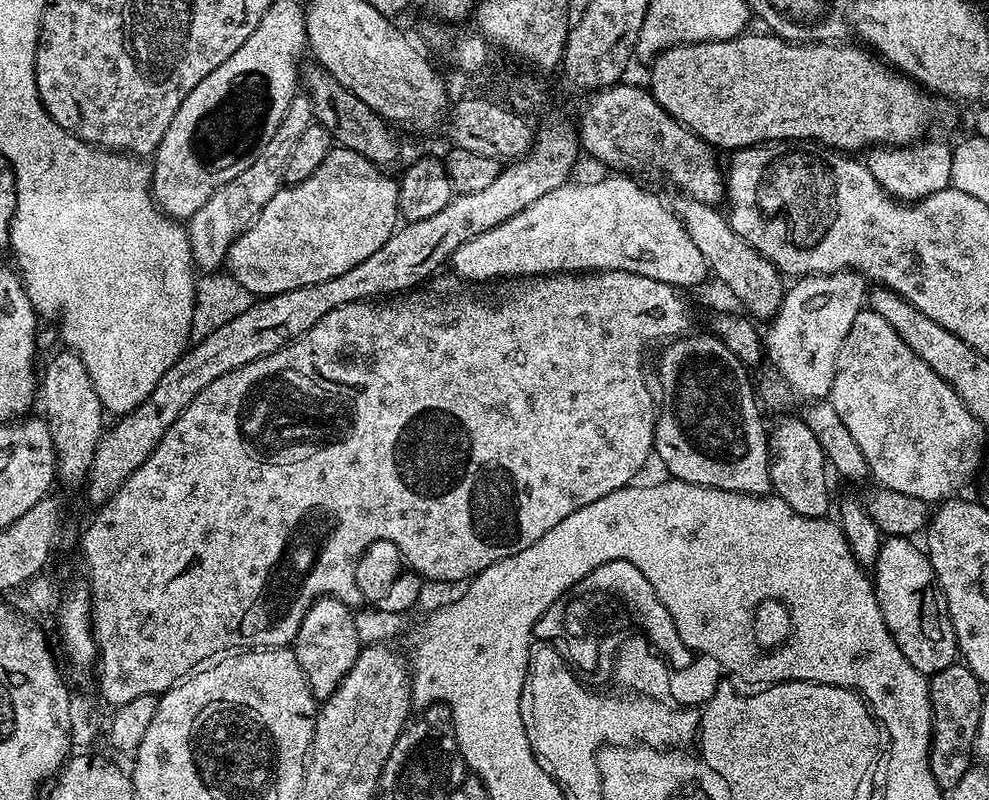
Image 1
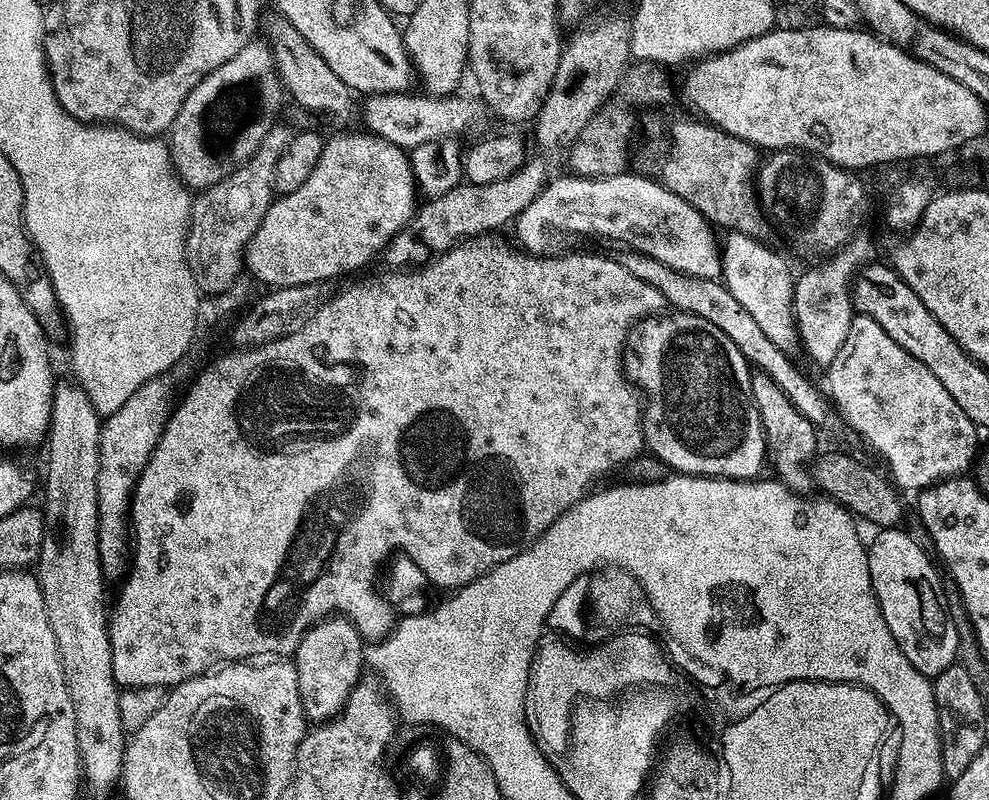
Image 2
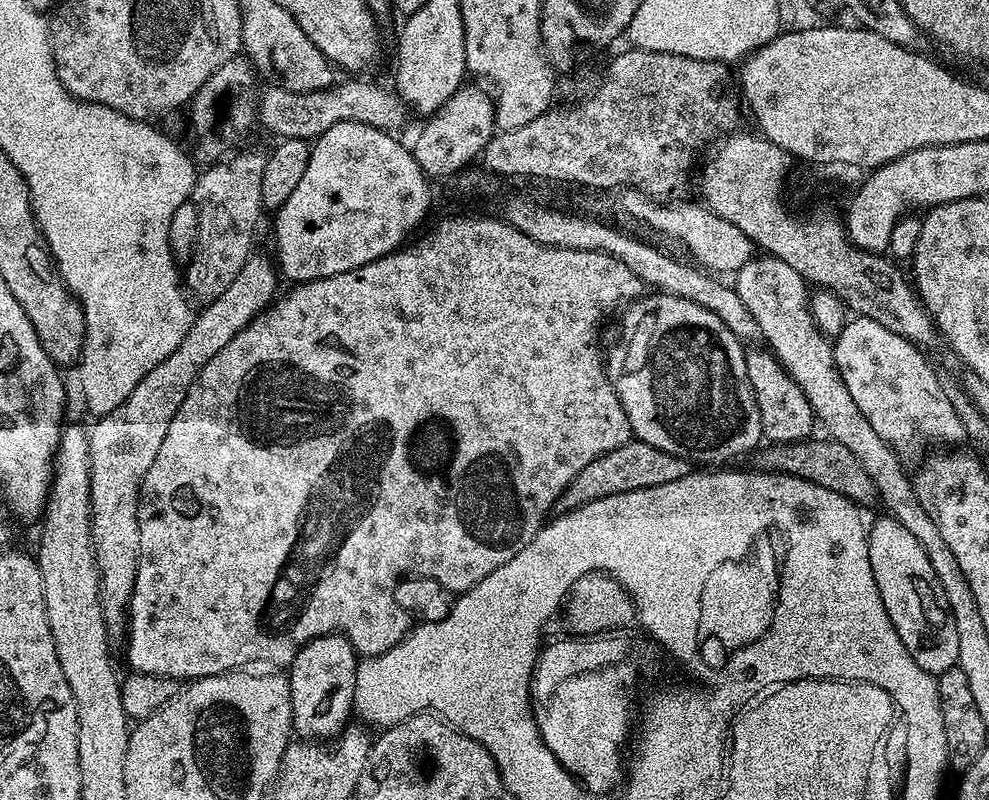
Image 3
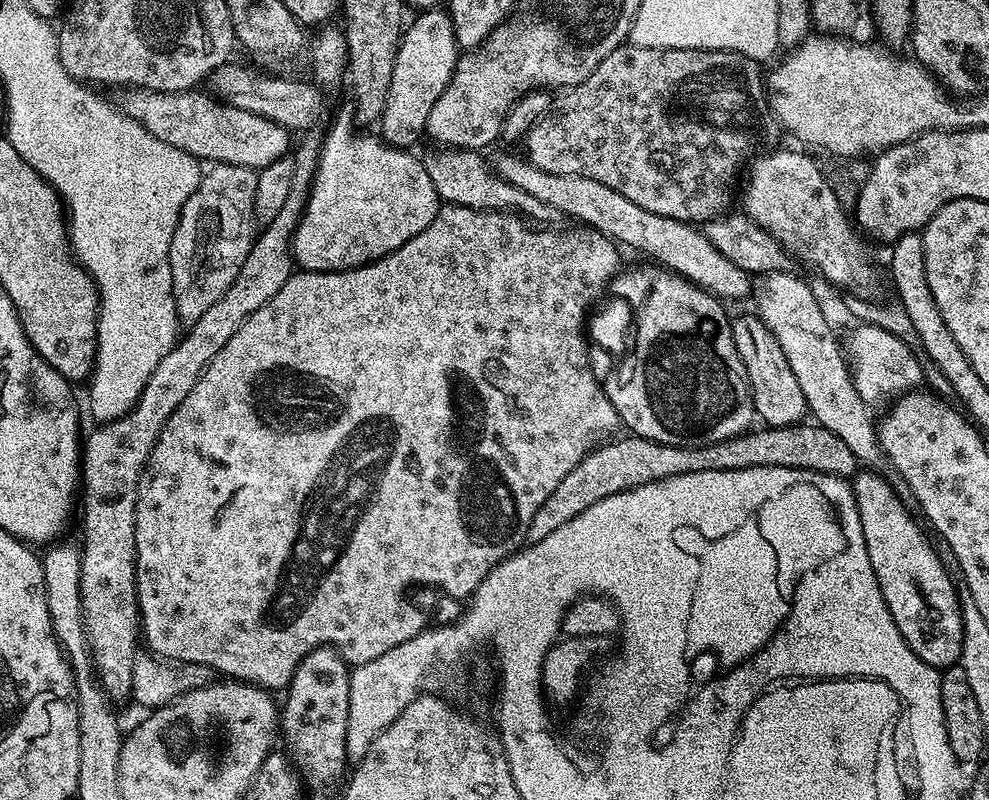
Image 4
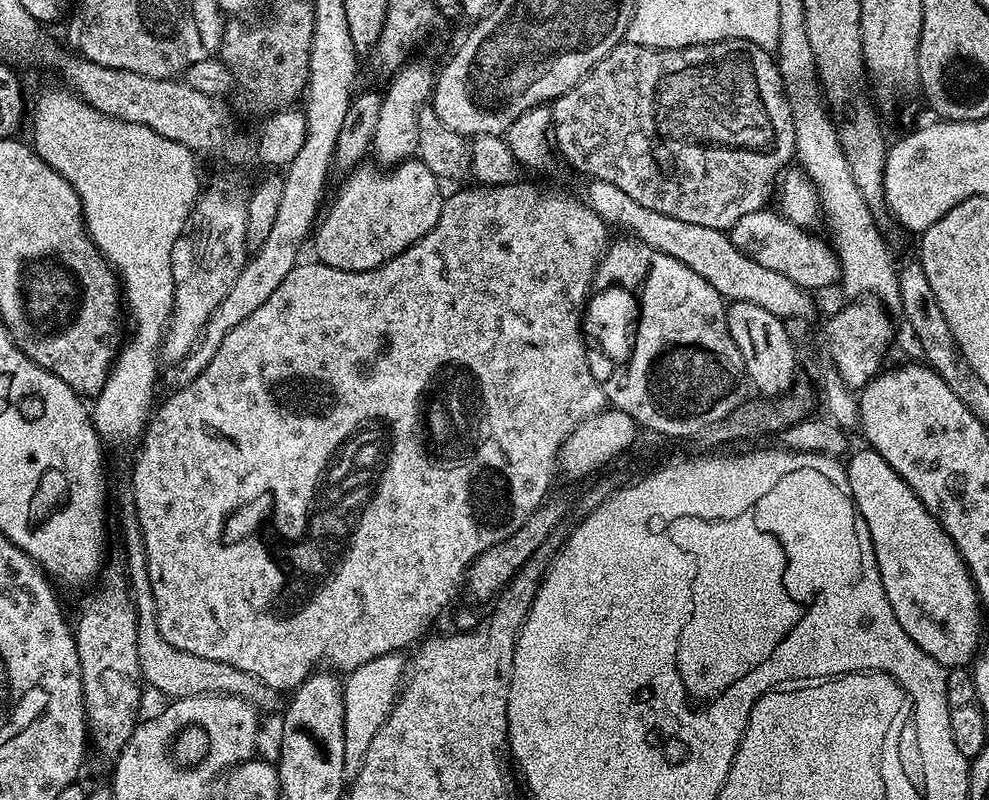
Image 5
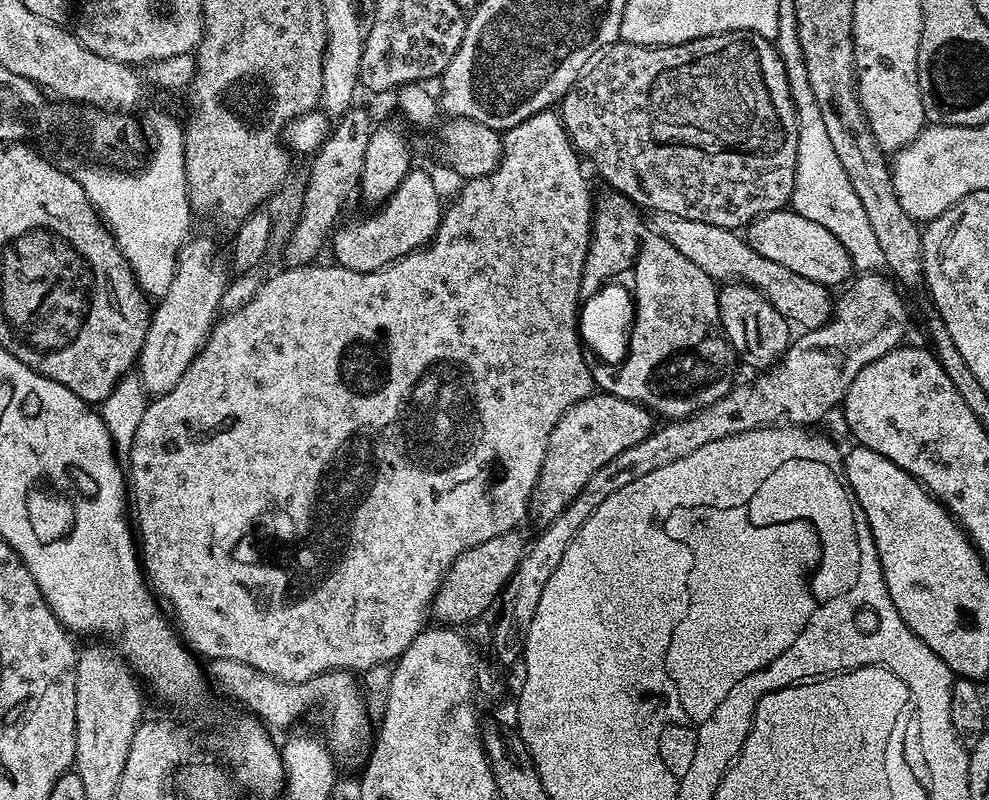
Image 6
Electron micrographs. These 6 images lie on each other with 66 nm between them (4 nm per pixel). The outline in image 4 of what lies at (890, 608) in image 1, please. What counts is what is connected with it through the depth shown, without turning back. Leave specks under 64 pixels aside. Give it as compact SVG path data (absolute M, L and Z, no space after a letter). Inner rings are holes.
M876 470L857 471L850 487L856 495L858 514L862 522L862 534L866 538L866 550L870 554L870 566L876 575L878 586L882 590L882 598L886 598L886 606L890 606L890 614L910 650L922 658L930 666L941 670L951 668L959 661L962 642L964 641L964 614L962 603L956 597L956 588L944 569L938 553L932 549L928 541L929 533L916 525L914 517L908 513L906 505L900 501L900 496L879 476Z

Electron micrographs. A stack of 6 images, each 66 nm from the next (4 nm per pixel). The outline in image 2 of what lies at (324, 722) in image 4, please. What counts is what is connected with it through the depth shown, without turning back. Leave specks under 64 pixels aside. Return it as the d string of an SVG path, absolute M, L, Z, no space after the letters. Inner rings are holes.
M325 616L306 629L294 653L298 674L298 694L302 698L304 715L312 722L328 722L344 708L344 703L362 679L366 665L366 641L345 616Z

